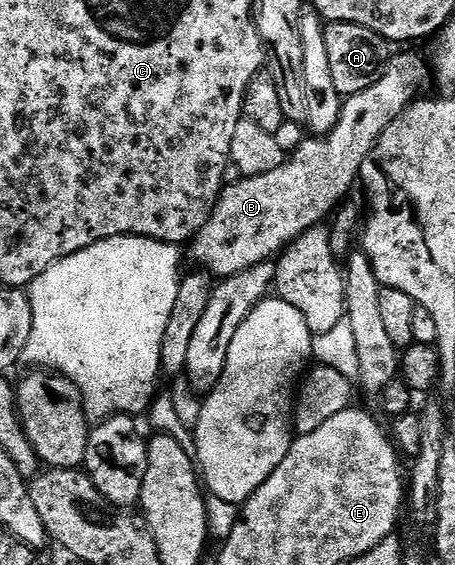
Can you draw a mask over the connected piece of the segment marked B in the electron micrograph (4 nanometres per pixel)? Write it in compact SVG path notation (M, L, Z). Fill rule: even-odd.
M394 52L375 84L367 87L367 91L359 91L342 100L341 114L332 131L324 136L306 136L306 141L299 142L297 150L290 152L279 167L263 175L241 177L234 185L226 184L192 239L193 261L197 264L194 266L208 271L214 278L224 279L247 271L260 261L276 258L296 237L318 228L324 222L321 220L327 215L329 217L350 196L349 188L358 184L363 163L371 155L379 135L383 135L383 131L403 115L407 106L413 104L418 96L417 88L425 81L425 73L427 77L426 58L424 61L417 53Z

